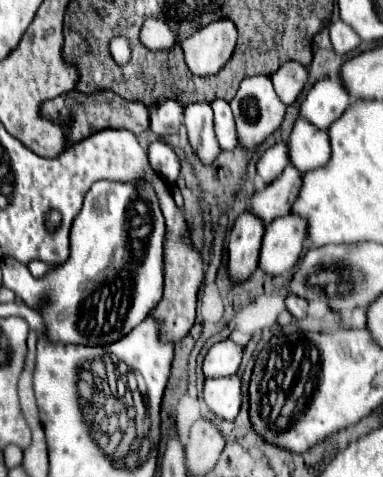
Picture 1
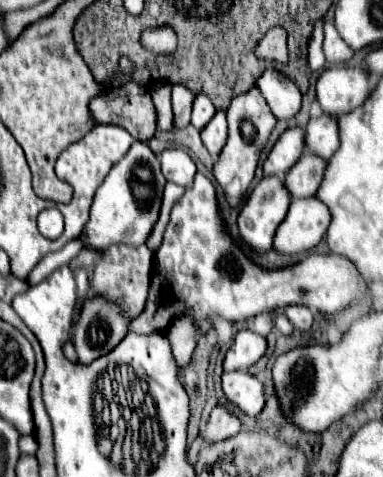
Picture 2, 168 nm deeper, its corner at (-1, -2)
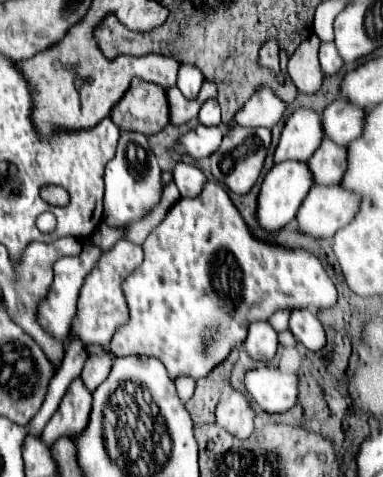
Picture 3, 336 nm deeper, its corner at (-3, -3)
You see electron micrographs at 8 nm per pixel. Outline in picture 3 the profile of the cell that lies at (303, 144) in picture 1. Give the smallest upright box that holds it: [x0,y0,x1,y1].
[321,99,365,147]

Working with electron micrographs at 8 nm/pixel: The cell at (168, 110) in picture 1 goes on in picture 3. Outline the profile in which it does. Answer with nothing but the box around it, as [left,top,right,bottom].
[177,65,205,99]

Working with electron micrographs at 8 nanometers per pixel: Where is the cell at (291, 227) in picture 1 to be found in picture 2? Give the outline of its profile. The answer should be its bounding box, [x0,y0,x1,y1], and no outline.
[273,198,331,254]

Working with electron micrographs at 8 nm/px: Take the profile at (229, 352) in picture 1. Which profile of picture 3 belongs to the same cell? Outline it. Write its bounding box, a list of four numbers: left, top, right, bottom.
[245,321,277,361]

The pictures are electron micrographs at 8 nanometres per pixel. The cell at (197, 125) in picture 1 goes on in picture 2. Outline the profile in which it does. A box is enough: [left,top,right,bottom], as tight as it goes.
[191,94,215,130]

